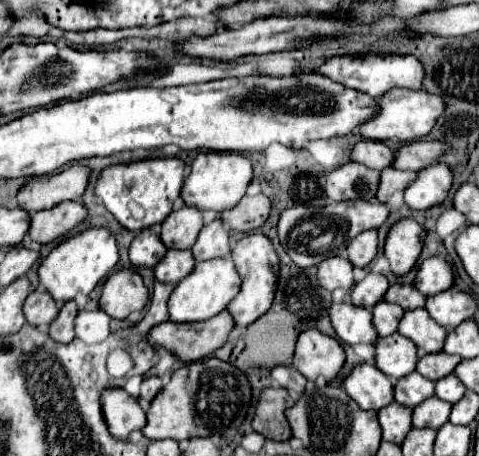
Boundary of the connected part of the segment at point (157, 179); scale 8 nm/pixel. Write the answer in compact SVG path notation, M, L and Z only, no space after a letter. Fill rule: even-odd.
M158 157L128 165L106 167L96 183L96 197L106 205L106 209L130 231L142 231L154 223L162 223L174 209L174 201L180 197L184 185L184 161L178 157ZM130 201L144 209L142 219L134 219L130 211Z

